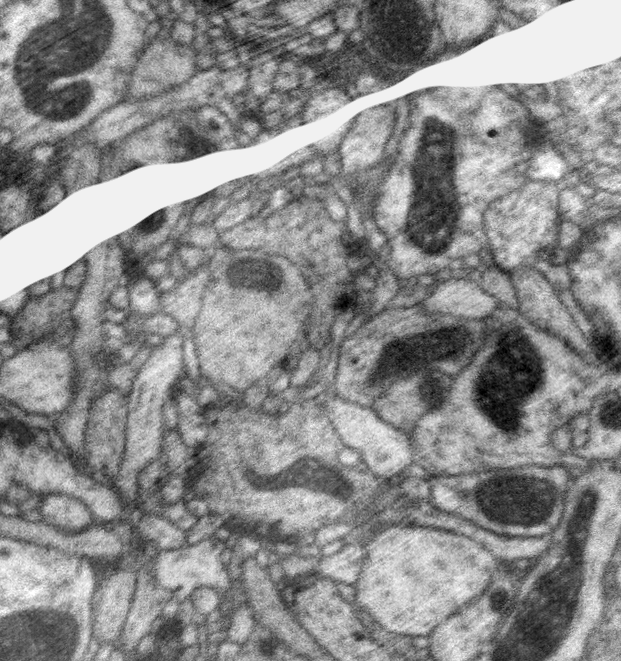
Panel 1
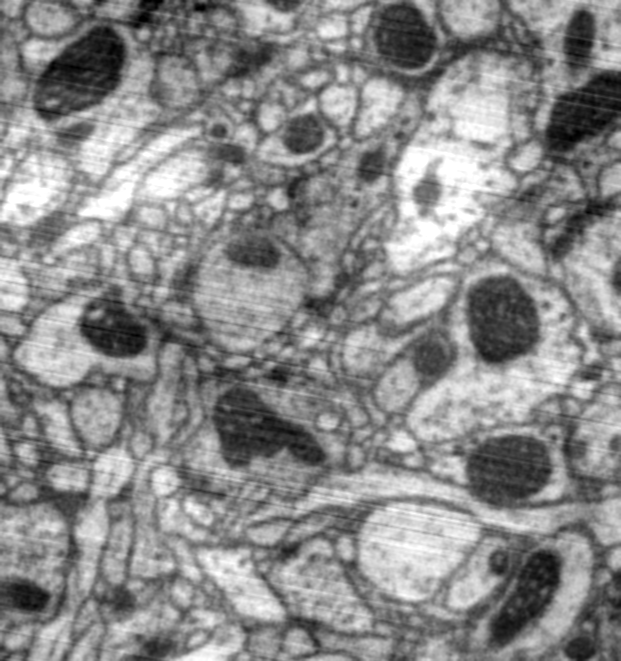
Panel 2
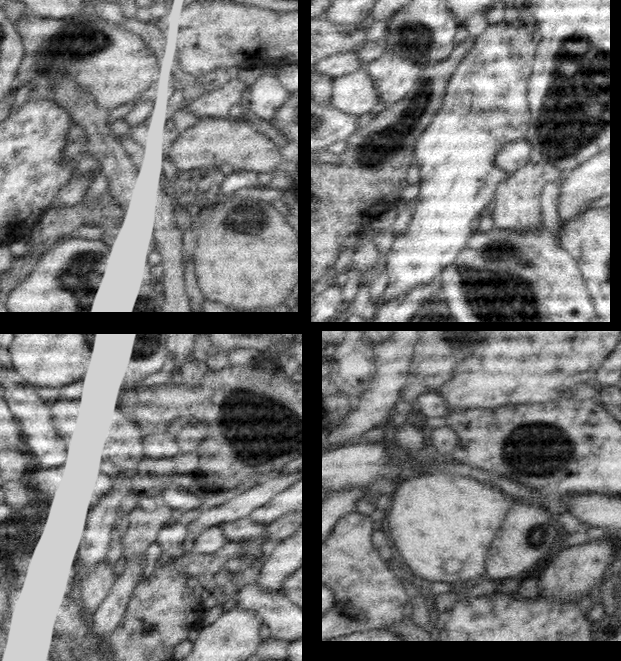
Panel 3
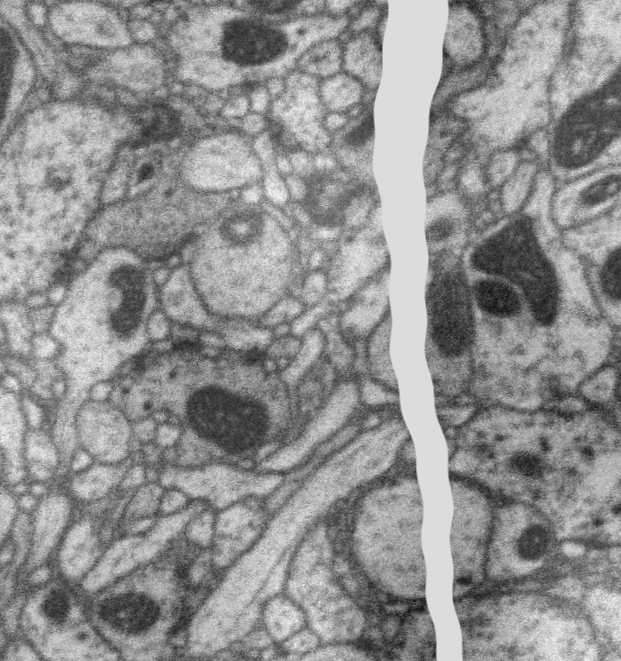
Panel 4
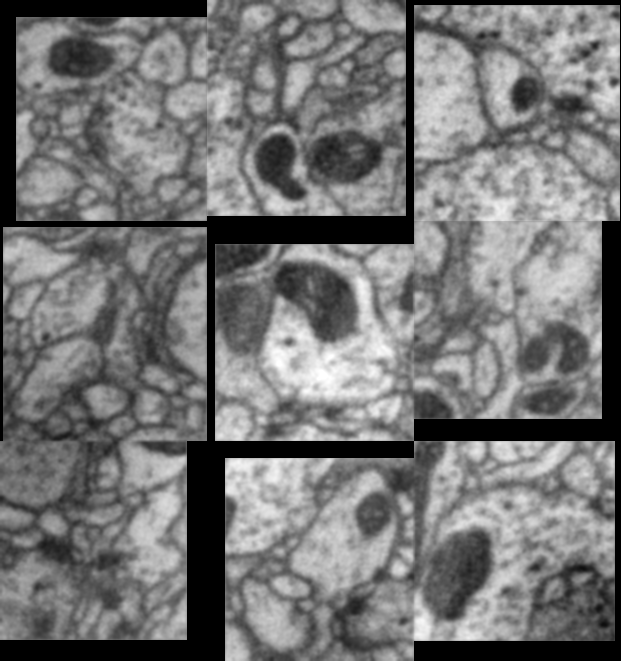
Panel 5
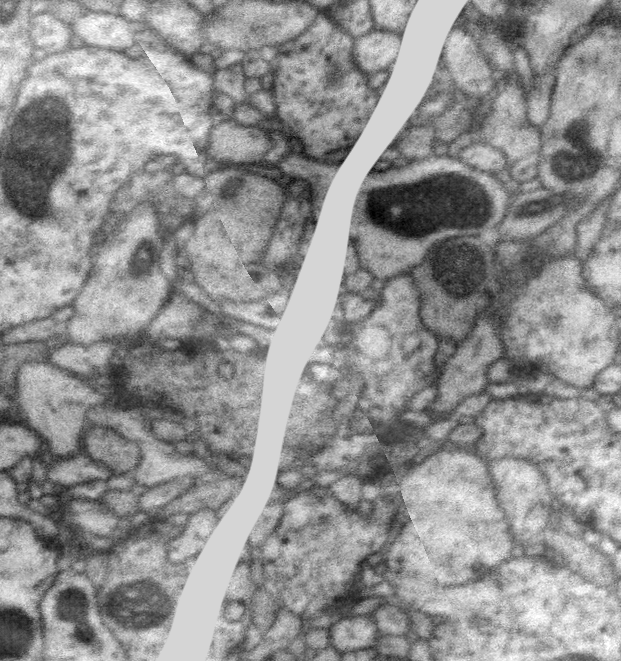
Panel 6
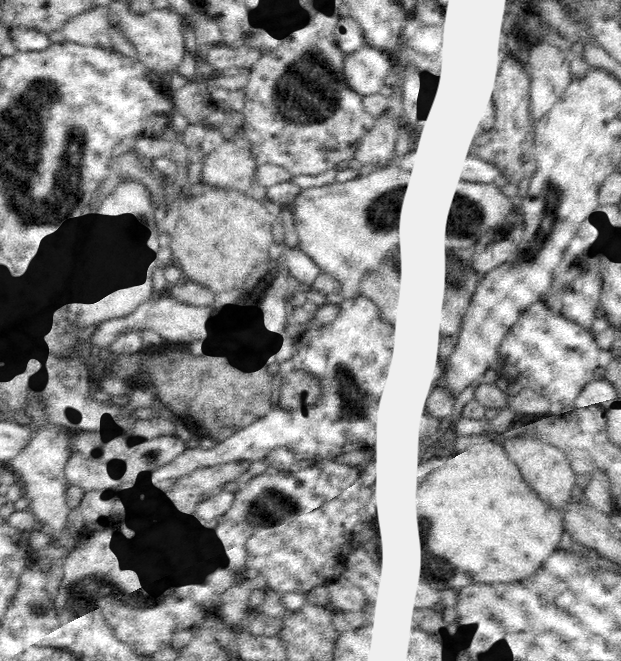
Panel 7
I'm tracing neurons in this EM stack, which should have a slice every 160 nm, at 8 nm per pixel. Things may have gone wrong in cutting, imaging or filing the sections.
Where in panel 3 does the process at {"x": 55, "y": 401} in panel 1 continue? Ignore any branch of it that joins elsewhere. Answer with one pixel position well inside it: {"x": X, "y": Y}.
{"x": 73, "y": 305}

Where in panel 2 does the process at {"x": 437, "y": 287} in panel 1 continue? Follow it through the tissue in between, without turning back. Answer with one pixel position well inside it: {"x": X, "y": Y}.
{"x": 429, "y": 297}

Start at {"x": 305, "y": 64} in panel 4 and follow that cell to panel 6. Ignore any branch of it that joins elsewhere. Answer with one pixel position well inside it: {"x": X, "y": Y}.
{"x": 356, "y": 17}

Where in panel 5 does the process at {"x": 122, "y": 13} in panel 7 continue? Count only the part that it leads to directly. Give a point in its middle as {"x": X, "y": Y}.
{"x": 579, "y": 474}

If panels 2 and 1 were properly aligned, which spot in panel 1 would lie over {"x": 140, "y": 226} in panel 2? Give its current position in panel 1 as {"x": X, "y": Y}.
{"x": 147, "y": 244}

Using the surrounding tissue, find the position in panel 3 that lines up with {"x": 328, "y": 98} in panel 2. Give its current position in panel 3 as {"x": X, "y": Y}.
{"x": 330, "y": 92}

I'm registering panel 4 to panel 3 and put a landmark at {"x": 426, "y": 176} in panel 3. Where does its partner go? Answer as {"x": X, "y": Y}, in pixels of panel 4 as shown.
{"x": 440, "y": 181}

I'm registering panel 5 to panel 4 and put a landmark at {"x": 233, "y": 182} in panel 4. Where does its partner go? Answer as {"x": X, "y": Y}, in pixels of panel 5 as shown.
{"x": 53, "y": 198}

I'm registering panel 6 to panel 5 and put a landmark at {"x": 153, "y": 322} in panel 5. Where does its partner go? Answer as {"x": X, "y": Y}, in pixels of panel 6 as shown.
{"x": 380, "y": 558}

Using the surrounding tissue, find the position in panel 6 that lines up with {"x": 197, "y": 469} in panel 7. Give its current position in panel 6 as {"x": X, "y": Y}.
{"x": 225, "y": 474}

